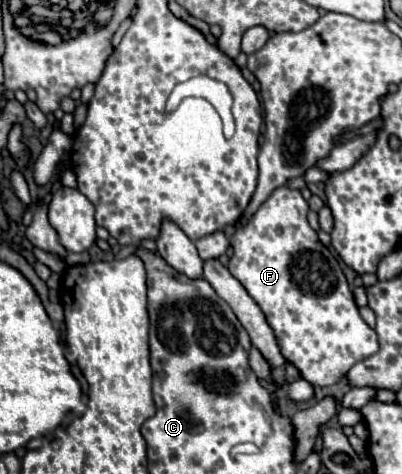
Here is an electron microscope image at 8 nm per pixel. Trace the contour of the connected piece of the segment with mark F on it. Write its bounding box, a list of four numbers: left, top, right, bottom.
[228,188,378,386]

